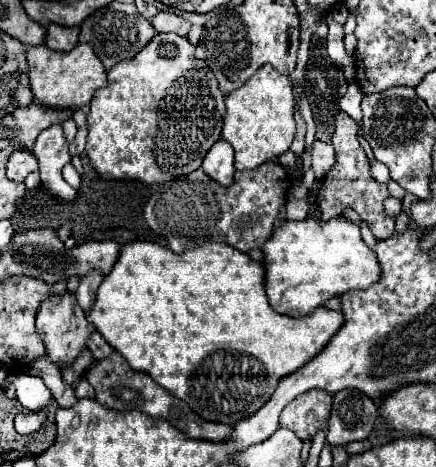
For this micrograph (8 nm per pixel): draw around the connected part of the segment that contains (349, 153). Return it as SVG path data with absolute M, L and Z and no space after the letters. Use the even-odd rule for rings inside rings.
M340 111L336 115L336 129L332 135L332 145L336 151L336 163L322 179L322 187L318 191L318 207L322 213L322 221L338 217L342 209L352 207L358 215L362 215L362 221L366 221L370 225L376 241L384 241L386 237L392 237L396 219L386 215L386 211L384 211L384 201L390 197L390 193L384 183L378 183L370 175L370 161L358 143L358 125L344 111Z

